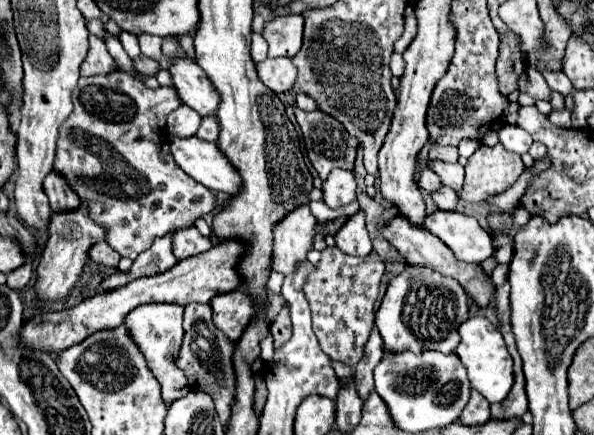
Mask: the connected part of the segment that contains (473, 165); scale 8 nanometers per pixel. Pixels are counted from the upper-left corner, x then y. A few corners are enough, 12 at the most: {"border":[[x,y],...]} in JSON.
{"border":[[480,145],[460,199],[486,201],[522,175],[520,155]]}

